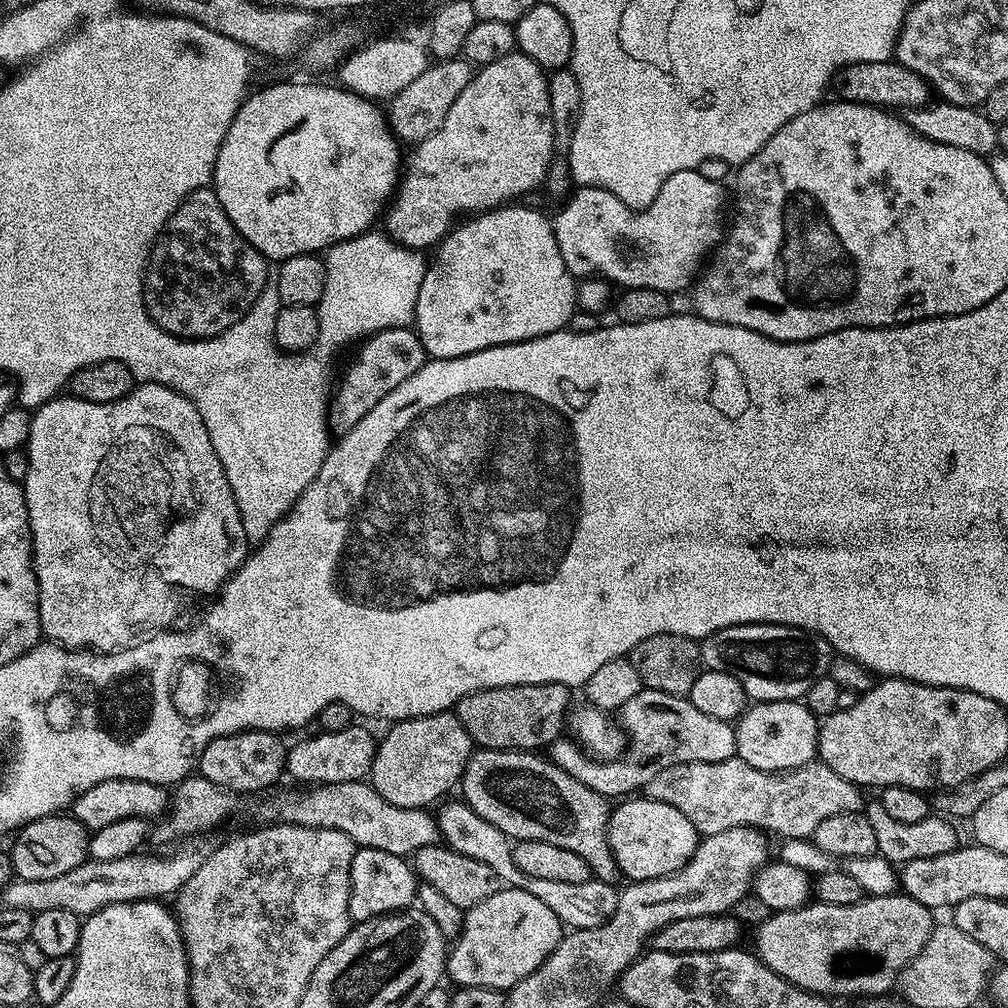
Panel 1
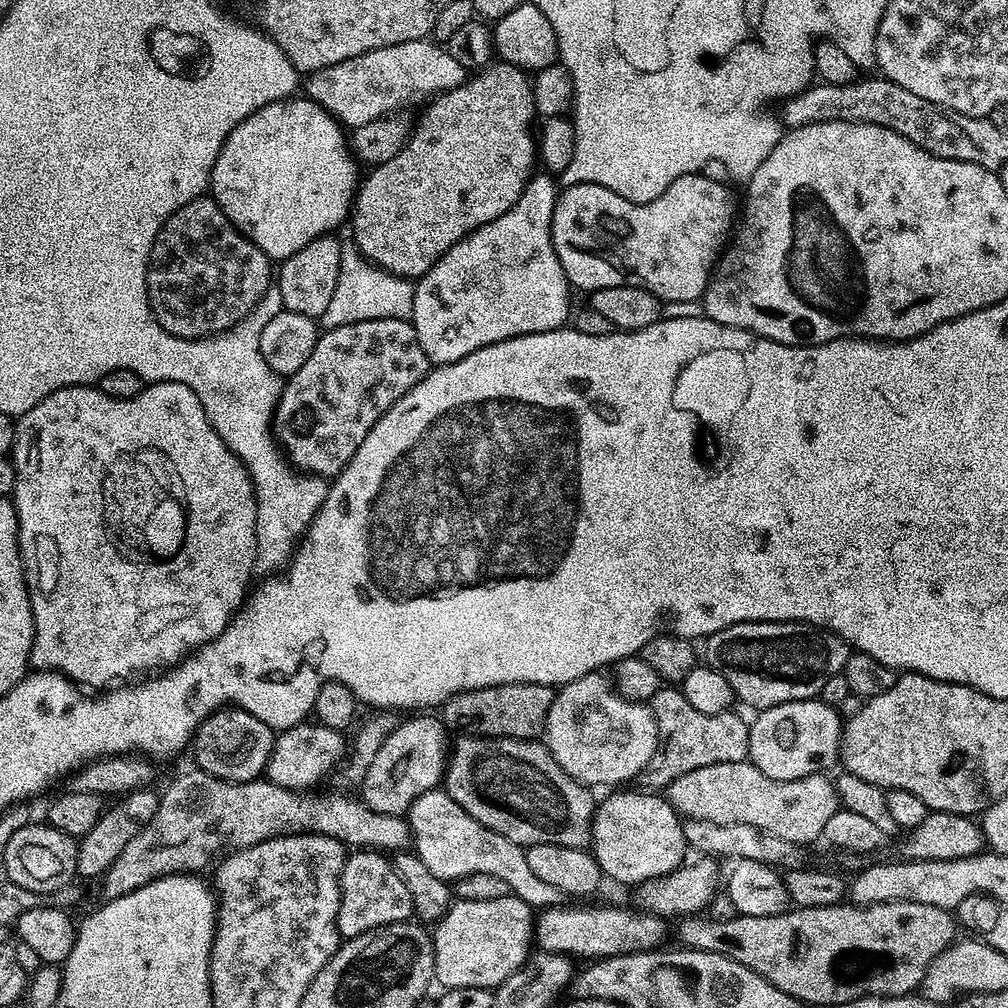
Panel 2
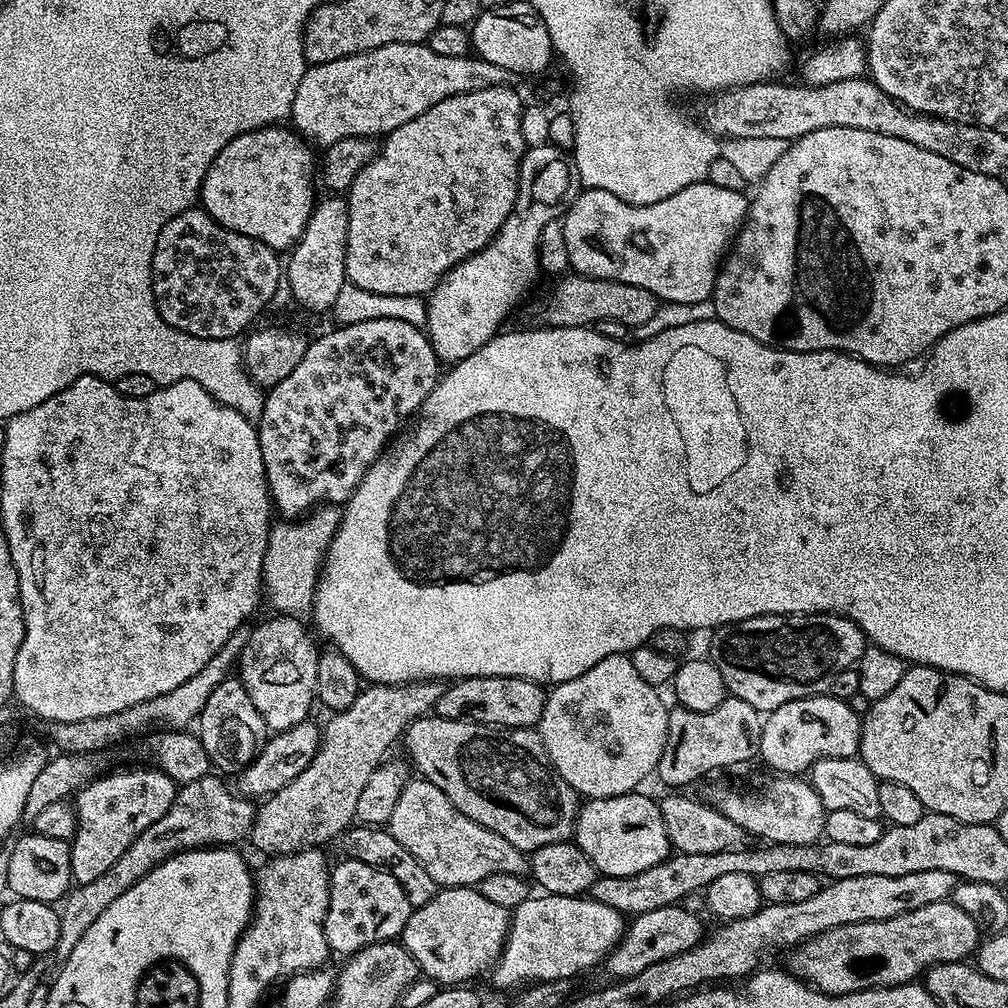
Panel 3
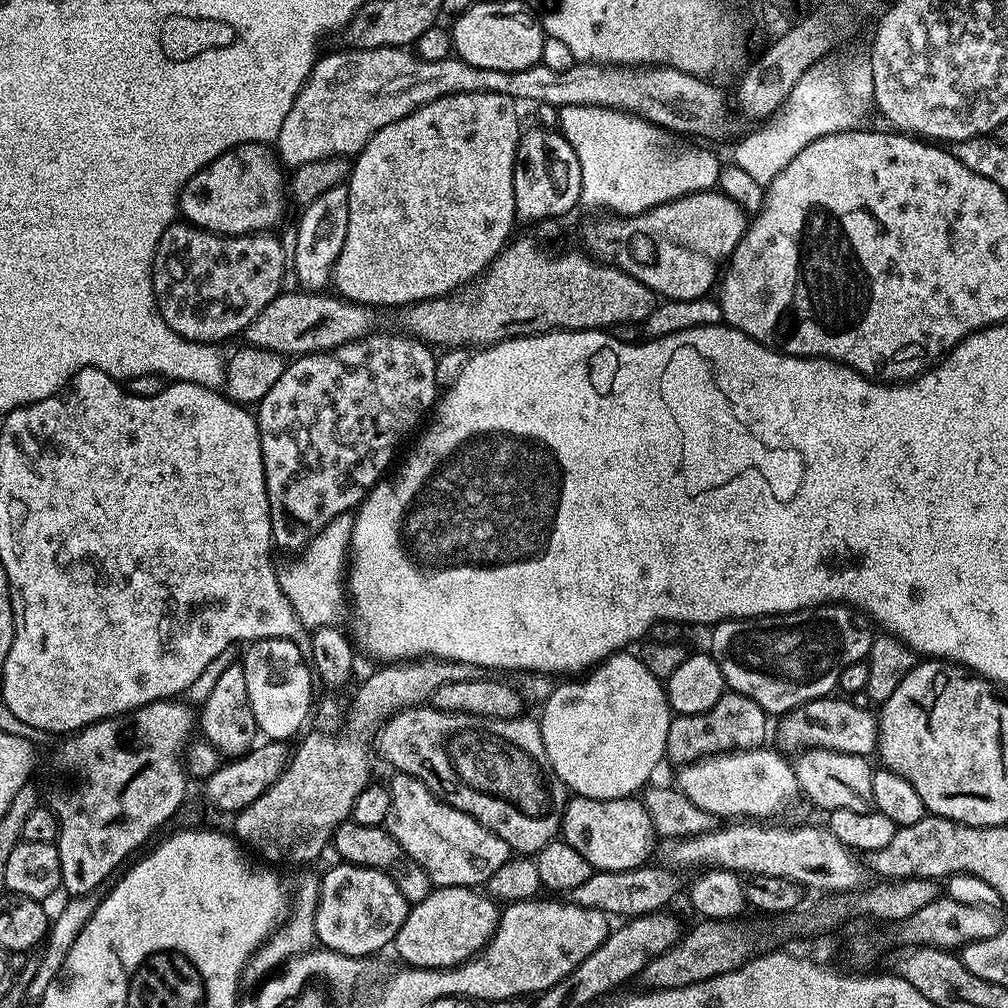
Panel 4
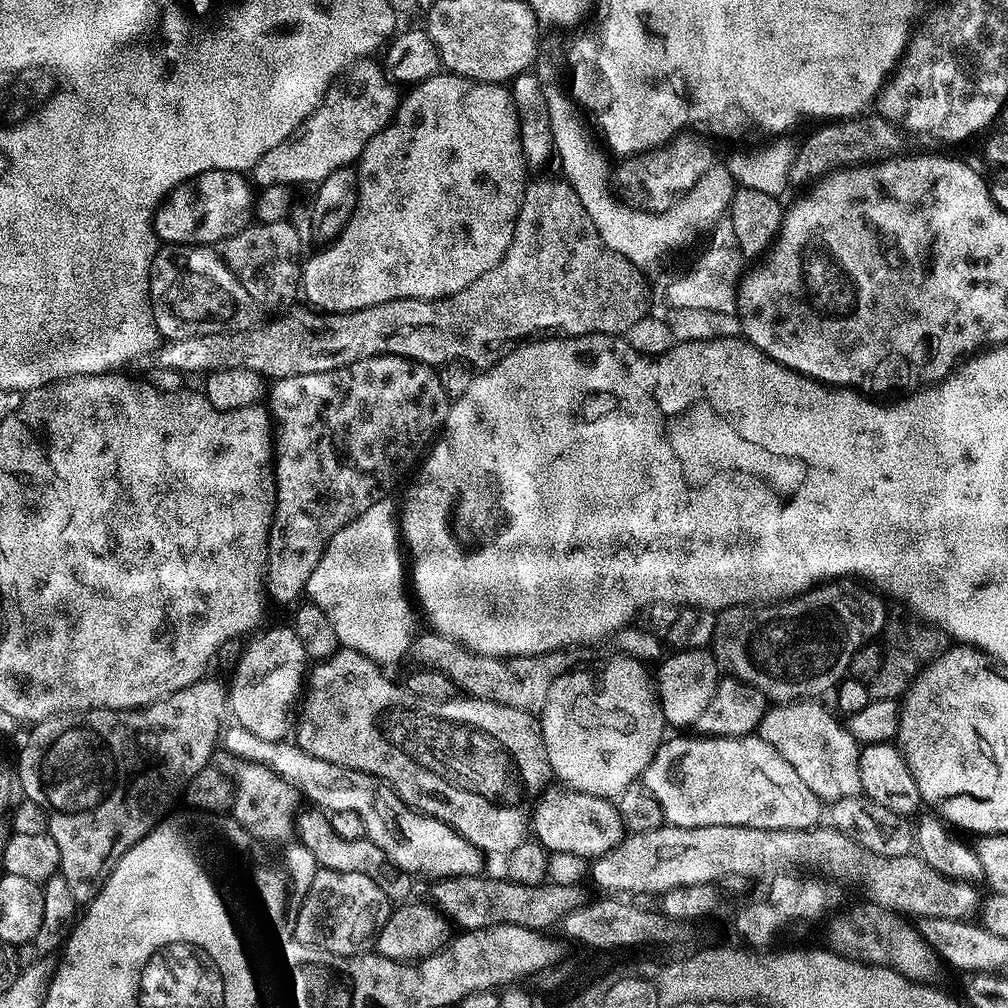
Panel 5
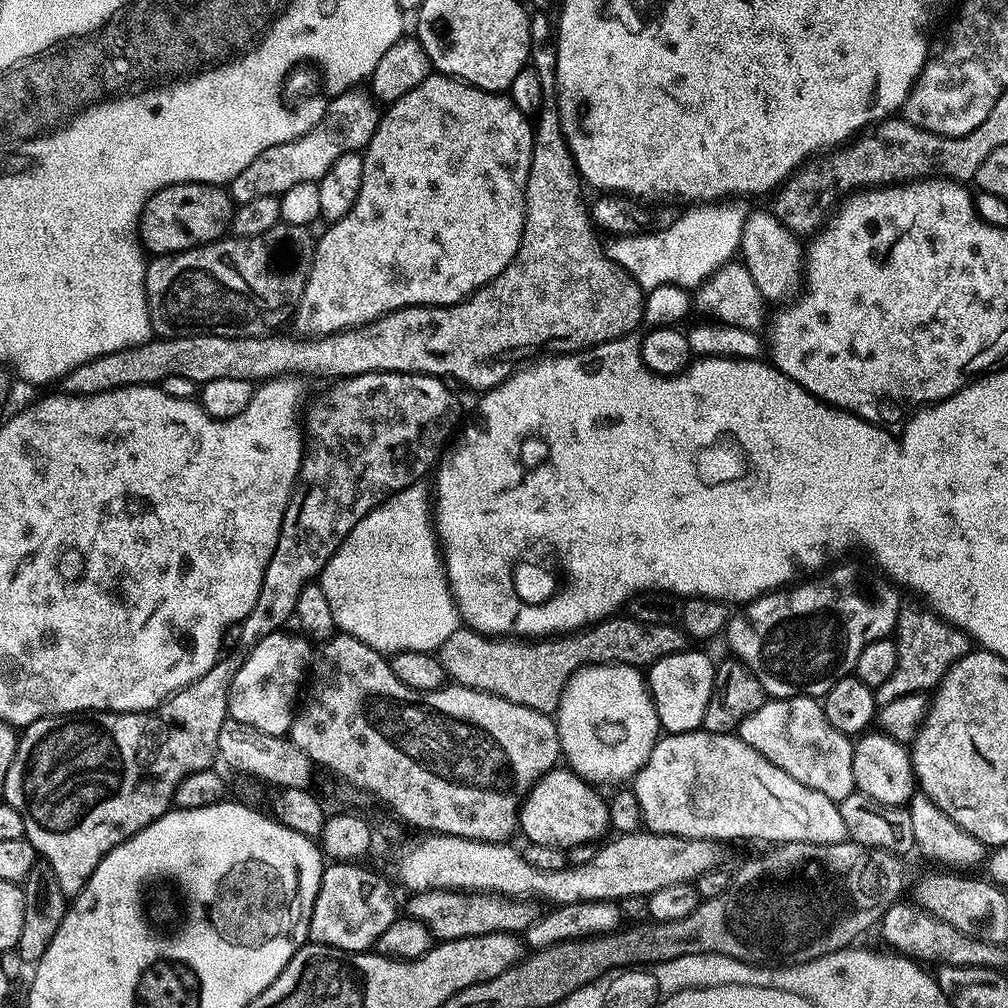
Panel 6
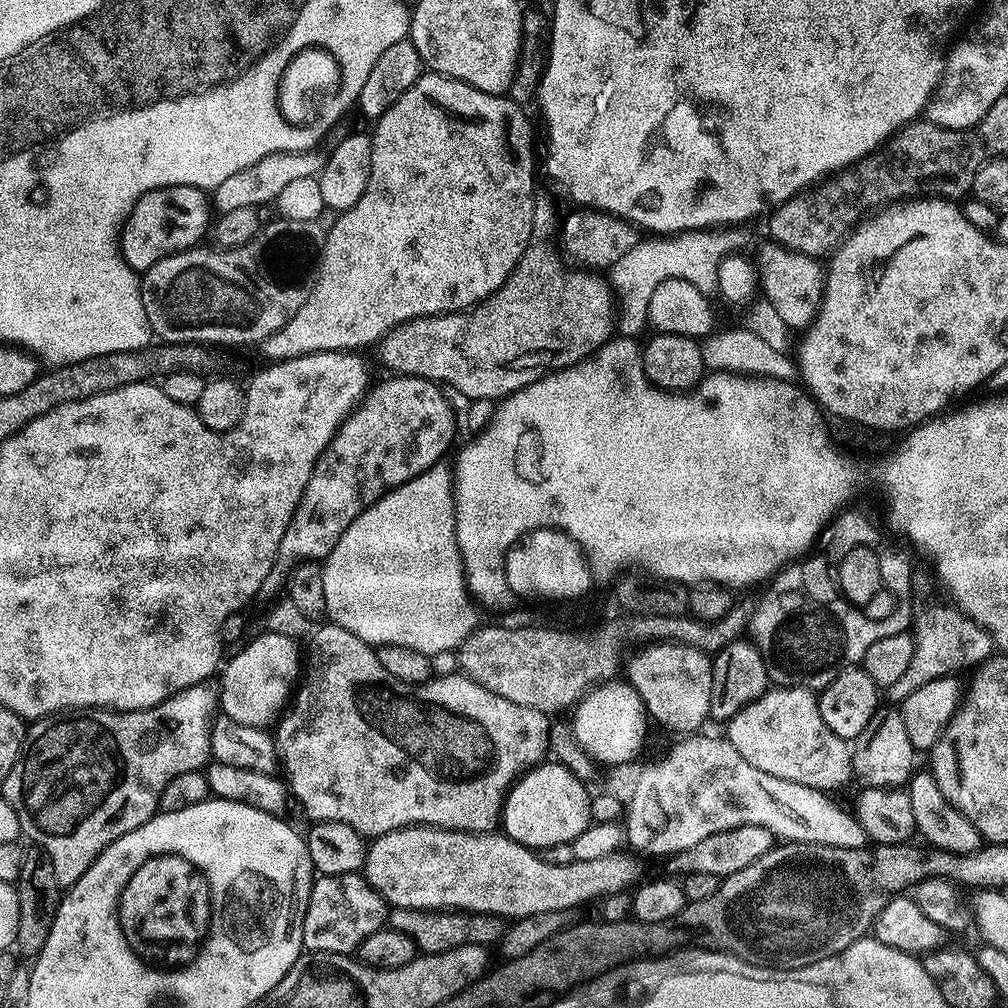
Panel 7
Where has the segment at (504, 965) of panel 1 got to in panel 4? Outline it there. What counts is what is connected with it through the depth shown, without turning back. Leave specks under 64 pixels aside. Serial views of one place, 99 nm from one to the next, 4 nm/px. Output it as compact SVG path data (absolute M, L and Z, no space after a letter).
M433 887L422 902L411 905L394 941L394 949L405 965L414 968L453 968L488 944L500 921L497 901L475 887Z

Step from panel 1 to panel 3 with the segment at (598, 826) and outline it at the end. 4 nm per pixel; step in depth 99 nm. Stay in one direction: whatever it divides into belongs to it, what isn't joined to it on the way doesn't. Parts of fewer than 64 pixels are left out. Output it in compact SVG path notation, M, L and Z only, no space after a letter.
M429 714L404 731L403 744L412 755L411 767L423 779L434 782L466 818L506 838L518 851L531 854L542 846L573 839L581 801L548 763L539 731L491 728Z

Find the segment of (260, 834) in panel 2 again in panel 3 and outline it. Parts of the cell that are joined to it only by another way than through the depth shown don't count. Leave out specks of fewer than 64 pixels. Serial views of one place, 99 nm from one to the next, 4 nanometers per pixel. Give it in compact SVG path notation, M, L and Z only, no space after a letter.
M209 774L198 778L198 782L179 785L170 810L166 810L166 814L162 814L162 818L158 818L154 826L146 826L146 830L142 830L142 834L138 834L138 838L134 838L134 842L126 846L126 854L122 854L122 858L118 858L118 862L110 866L110 870L105 870L98 878L94 878L94 882L76 884L63 897L58 908L60 925L55 950L57 957L68 956L70 950L78 946L82 934L90 930L90 925L97 920L98 914L102 914L102 910L106 910L106 906L110 906L110 902L118 899L123 892L130 890L134 882L150 874L154 866L192 848L239 845L239 840L251 833L252 823L258 815L258 809L252 805L255 803L243 794L235 791L232 793L219 778L221 779L219 775Z

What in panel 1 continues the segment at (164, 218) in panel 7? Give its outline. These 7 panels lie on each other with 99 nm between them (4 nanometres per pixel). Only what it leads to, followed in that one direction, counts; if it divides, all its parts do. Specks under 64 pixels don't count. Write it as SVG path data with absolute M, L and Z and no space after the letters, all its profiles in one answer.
M272 84L261 92L253 91L238 110L234 122L230 122L230 130L226 130L226 138L216 155L211 187L216 190L218 202L222 202L222 210L226 210L230 222L234 222L236 232L242 234L242 238L246 238L246 242L250 242L250 246L257 248L269 261L279 262L295 256L320 254L335 244L341 244L343 240L361 236L375 225L372 223L376 219L376 223L381 219L386 205L395 193L396 185L400 183L402 145L389 128L385 113L381 109L379 112L376 109L379 107L366 97L349 92L343 86L335 87L331 88L328 84Z

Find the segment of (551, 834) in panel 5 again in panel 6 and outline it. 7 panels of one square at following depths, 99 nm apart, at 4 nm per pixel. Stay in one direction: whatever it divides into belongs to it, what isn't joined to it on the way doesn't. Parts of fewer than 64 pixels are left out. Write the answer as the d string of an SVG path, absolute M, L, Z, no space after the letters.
M557 766L536 781L520 805L519 831L524 832L528 844L541 844L569 849L579 844L599 841L604 831L609 831L608 800L600 797L593 785L564 766Z

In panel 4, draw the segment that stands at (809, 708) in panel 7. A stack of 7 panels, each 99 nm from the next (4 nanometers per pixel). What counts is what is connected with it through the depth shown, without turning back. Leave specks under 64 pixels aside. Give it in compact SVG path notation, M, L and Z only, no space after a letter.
M805 747L804 752L797 760L794 760L796 777L800 783L801 793L809 796L818 807L824 808L825 813L834 810L858 810L859 812L871 812L874 805L874 790L870 787L870 778L872 777L873 765L868 765L869 761L863 756L854 754L842 754L841 752L832 752L829 748Z

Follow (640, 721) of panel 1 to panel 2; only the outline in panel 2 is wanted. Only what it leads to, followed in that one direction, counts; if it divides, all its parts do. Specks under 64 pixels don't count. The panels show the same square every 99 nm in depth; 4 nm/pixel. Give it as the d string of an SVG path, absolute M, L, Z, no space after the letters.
M662 686L650 702L656 725L660 731L660 745L642 773L643 787L648 790L664 790L674 778L698 770L698 766L714 766L718 762L742 762L748 760L750 746L749 721L743 720L736 710L718 714L702 714L686 702L683 691L676 686Z

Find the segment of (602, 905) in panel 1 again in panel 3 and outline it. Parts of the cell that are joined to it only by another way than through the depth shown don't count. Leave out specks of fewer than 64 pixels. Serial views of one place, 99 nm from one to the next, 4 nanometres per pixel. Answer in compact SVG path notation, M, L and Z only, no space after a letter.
M423 778L409 779L408 785L398 794L398 802L394 806L394 814L388 819L387 827L426 866L430 878L434 878L437 886L445 888L466 888L478 886L482 878L490 874L514 874L524 876L529 871L530 860L525 853L510 846L506 838L486 830L478 822L466 818L434 786L434 782Z

